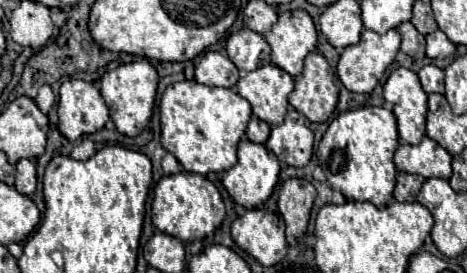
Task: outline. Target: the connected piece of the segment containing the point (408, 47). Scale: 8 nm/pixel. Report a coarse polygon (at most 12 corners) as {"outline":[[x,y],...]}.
{"outline":[[409,21],[397,31],[401,51],[413,59],[425,57],[425,37]]}

